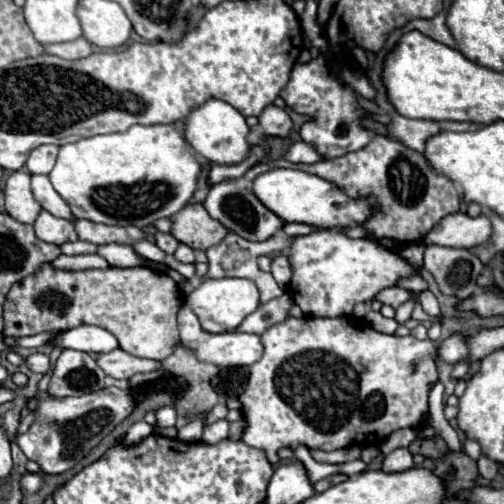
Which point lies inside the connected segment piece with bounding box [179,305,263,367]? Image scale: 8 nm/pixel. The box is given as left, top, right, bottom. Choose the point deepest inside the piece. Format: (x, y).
(222, 349)

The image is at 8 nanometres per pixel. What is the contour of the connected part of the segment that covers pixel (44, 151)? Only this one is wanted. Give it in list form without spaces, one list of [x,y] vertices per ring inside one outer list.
[[[41,145],[41,147],[35,147],[29,153],[29,159],[25,163],[25,169],[29,173],[43,173],[43,175],[47,175],[53,169],[53,163],[57,159],[57,151],[59,151],[57,145]]]

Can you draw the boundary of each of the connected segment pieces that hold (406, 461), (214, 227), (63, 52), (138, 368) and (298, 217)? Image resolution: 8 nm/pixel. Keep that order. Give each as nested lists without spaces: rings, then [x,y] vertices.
[[[395,449],[393,453],[389,453],[385,459],[383,459],[383,471],[385,473],[399,473],[399,471],[407,471],[411,469],[415,463],[413,463],[413,455],[407,451],[407,449]]]
[[[189,203],[171,217],[171,235],[191,249],[207,251],[227,235],[227,229],[211,219],[201,203]]]
[[[75,39],[69,43],[53,43],[53,45],[43,45],[45,53],[61,57],[61,59],[81,59],[91,55],[91,43],[87,39]]]
[[[115,349],[111,353],[103,353],[95,357],[97,365],[115,379],[129,379],[135,373],[143,373],[143,371],[153,371],[159,369],[161,363],[159,361],[151,361],[151,359],[141,359],[141,357],[133,357],[121,349]]]
[[[269,169],[253,179],[253,193],[285,223],[307,223],[313,227],[357,227],[375,207],[375,199],[351,199],[333,183],[297,169]]]

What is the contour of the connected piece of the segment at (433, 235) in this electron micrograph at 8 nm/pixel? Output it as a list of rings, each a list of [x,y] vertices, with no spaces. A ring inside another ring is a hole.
[[[453,213],[441,219],[433,231],[423,239],[425,245],[443,245],[459,249],[475,249],[487,243],[491,237],[491,221],[481,217],[469,217],[467,213]]]

